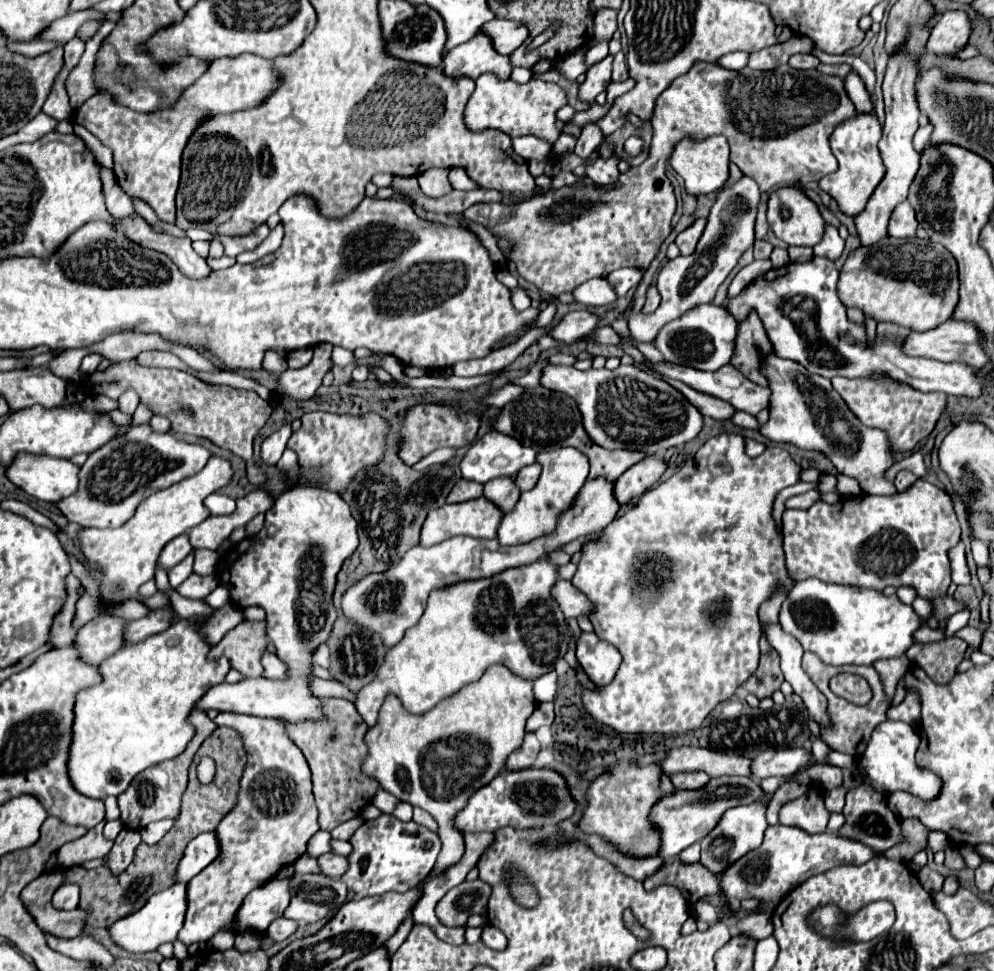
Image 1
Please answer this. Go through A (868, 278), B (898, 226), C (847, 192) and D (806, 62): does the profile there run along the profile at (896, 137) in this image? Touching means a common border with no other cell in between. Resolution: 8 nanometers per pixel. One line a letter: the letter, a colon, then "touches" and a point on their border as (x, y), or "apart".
A: touches (873, 243)
B: touches (890, 216)
C: touches (881, 177)
D: apart

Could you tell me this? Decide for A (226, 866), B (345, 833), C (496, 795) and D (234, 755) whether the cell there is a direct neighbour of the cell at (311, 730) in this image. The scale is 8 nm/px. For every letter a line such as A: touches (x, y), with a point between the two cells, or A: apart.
A: touches (309, 770)
B: touches (345, 821)
C: apart
D: apart

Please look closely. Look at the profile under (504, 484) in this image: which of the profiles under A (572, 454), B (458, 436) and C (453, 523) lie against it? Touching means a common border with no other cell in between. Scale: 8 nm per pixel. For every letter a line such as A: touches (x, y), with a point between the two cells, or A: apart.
A: touches (515, 505)
B: apart
C: touches (493, 504)

